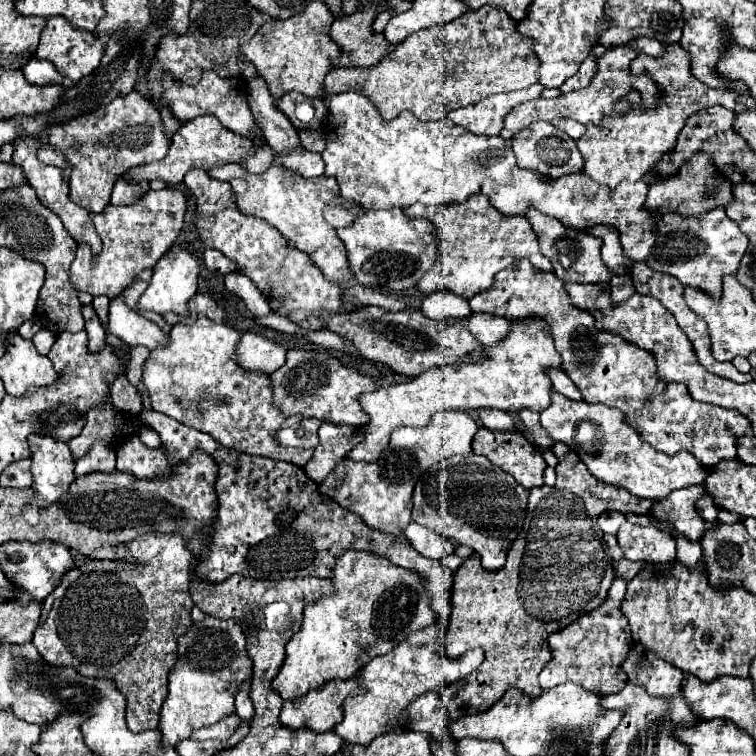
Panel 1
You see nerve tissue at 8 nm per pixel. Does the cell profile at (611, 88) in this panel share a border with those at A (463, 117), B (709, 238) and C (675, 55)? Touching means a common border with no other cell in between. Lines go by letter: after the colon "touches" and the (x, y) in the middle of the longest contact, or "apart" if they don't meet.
A: touches (512, 110)
B: touches (504, 138)
C: touches (639, 75)

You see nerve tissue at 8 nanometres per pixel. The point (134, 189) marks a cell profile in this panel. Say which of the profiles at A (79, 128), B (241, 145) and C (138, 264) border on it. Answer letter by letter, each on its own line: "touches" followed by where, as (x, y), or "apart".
A: touches (112, 189)
B: touches (133, 181)
C: touches (130, 202)

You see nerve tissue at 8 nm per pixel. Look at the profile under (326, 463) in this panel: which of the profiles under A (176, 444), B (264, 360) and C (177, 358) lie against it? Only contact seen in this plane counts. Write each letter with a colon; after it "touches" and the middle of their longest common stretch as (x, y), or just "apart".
A: touches (309, 477)
B: apart
C: touches (308, 460)

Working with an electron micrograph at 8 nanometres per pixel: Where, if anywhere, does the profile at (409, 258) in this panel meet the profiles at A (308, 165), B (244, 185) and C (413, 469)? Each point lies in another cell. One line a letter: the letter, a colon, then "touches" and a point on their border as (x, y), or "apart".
A: apart
B: touches (345, 245)
C: apart

